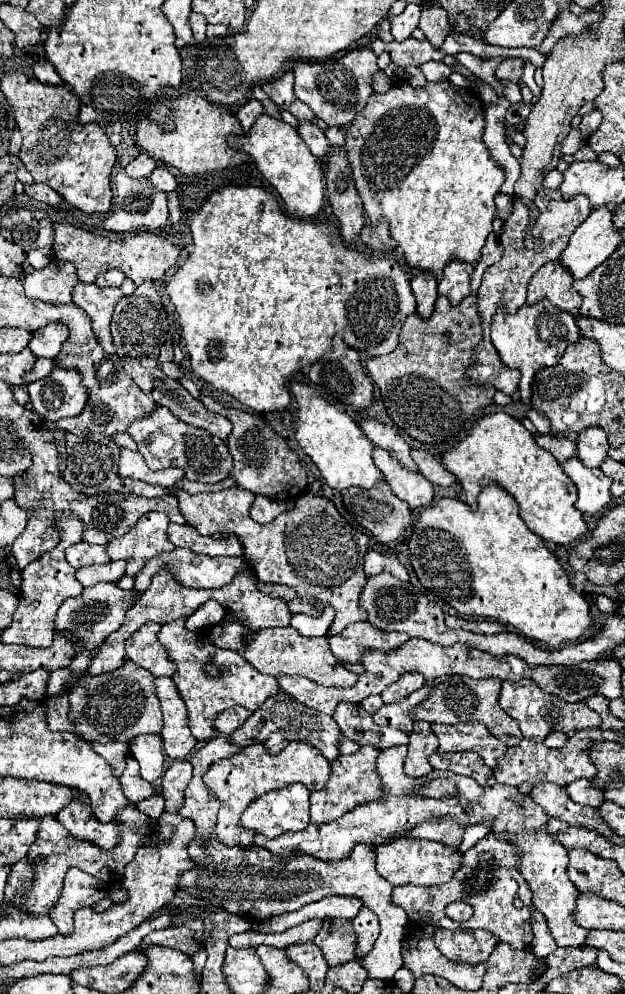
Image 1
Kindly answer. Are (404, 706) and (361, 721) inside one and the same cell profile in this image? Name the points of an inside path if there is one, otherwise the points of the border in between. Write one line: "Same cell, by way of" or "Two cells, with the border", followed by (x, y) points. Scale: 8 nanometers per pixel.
Two cells, with the border (372, 715), (373, 720), (379, 726), (392, 726), (393, 728), (401, 729), (401, 732), (404, 732), (405, 734), (409, 735)

